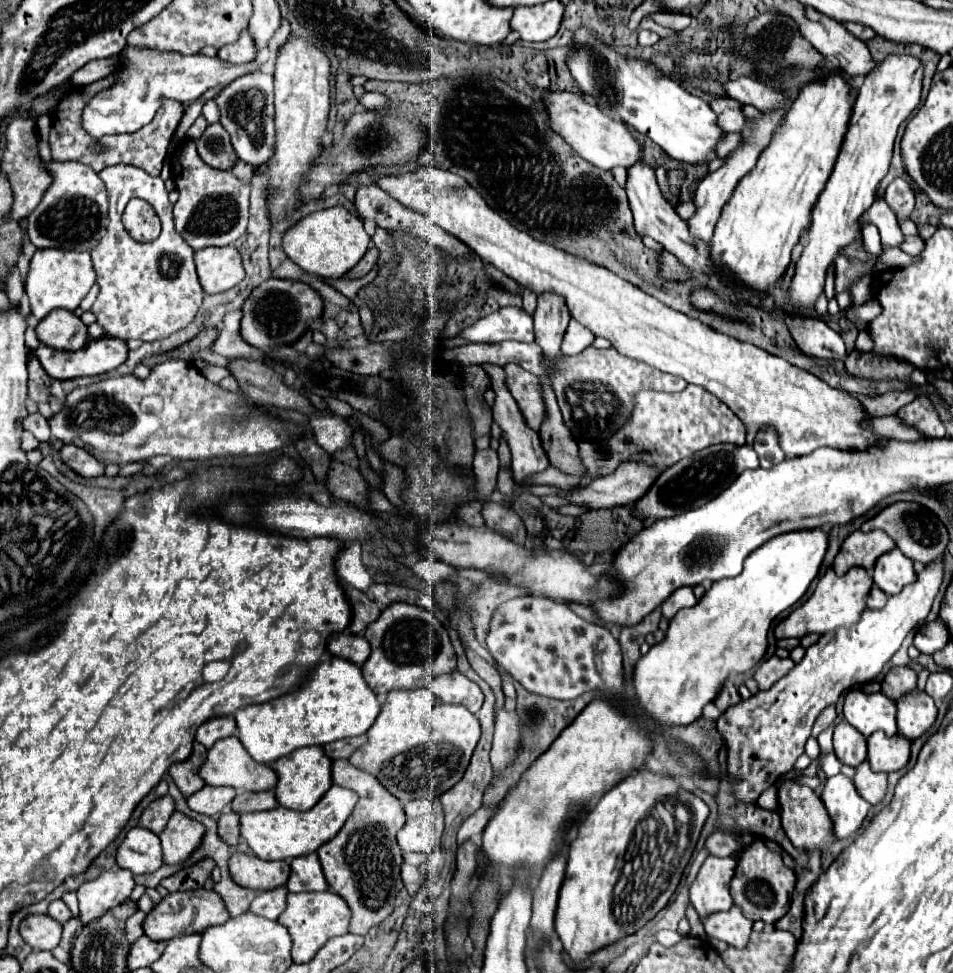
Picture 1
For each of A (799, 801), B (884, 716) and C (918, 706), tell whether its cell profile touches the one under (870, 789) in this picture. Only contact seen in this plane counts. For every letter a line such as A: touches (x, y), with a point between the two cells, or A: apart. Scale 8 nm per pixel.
A: apart
B: apart
C: apart

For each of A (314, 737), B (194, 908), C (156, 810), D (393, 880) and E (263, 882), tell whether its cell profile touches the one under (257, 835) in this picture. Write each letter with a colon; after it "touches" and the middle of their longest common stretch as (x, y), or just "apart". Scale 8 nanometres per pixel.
A: apart
B: apart
C: apart
D: touches (348, 816)
E: touches (273, 860)

